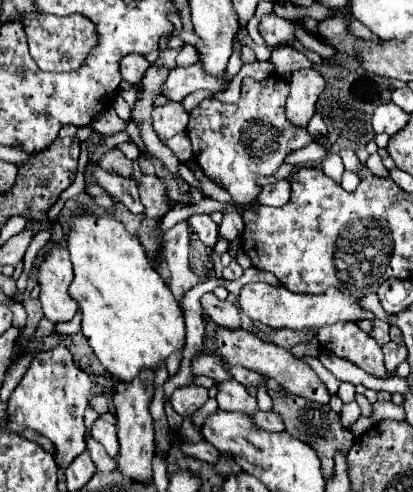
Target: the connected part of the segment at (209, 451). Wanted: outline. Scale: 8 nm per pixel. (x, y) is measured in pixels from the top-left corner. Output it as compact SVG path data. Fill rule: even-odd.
M203 441L203 443L195 443L195 445L191 445L191 443L183 443L183 445L181 445L181 451L183 451L185 455L195 457L195 459L201 459L201 461L205 461L205 463L209 463L209 465L221 461L221 457L223 457L223 455L221 455L211 443L207 443L207 441Z

